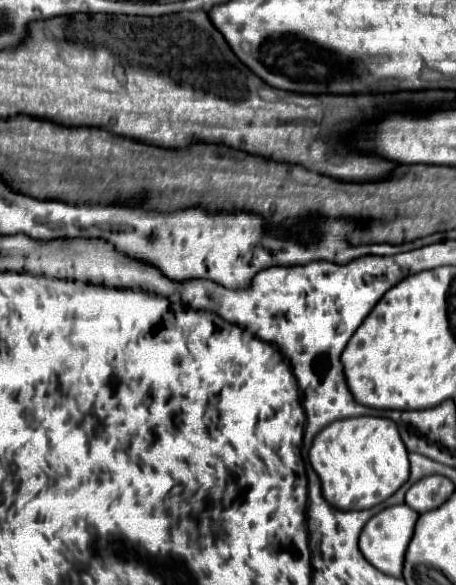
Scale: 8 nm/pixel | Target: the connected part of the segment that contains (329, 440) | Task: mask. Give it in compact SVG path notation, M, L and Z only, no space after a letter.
M357 416L357 418L343 418L339 422L331 422L331 426L323 428L309 450L309 462L321 478L323 496L327 502L339 510L367 510L389 496L393 496L407 480L409 480L409 452L399 436L395 422L377 416Z

